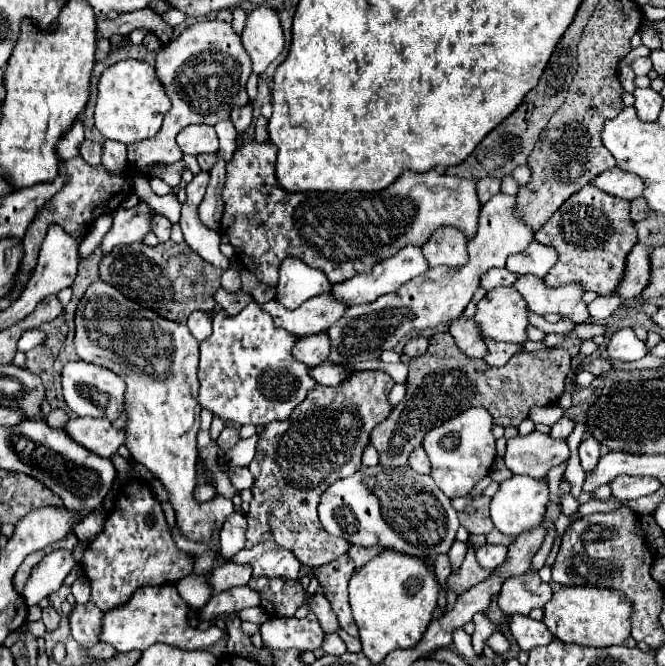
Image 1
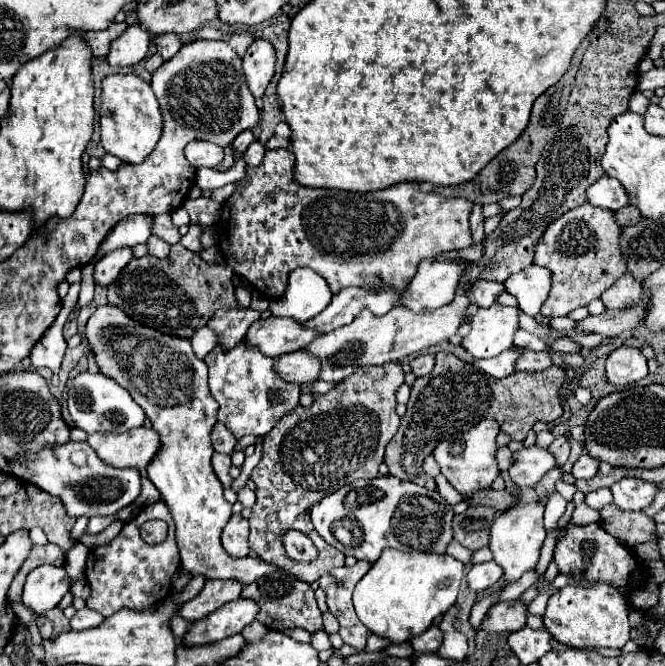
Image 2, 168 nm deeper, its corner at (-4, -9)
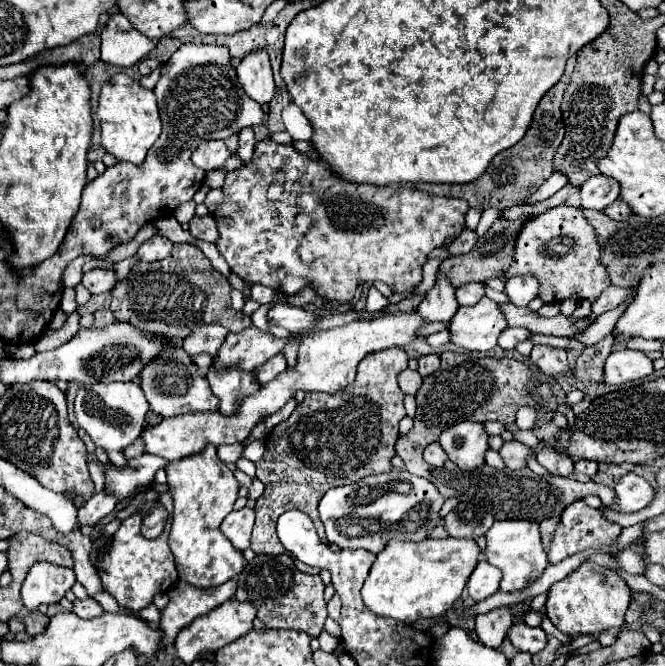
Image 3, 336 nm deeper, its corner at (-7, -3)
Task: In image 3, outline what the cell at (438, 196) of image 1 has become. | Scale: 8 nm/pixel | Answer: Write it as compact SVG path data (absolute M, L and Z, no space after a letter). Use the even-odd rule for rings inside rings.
M265 138L261 140L257 146L255 146L255 154L253 154L253 160L243 164L239 170L233 170L227 174L225 178L225 184L223 184L223 192L225 192L225 200L223 204L213 212L213 218L217 222L217 230L219 230L219 240L215 242L219 254L227 260L229 268L233 274L237 274L243 282L245 282L245 300L249 298L249 292L251 292L251 286L253 284L263 284L263 286L269 286L273 288L275 292L281 292L285 296L295 296L299 294L299 290L303 290L305 286L309 288L315 288L315 294L321 296L323 300L329 300L329 302L335 302L335 304L345 304L345 302L351 302L353 296L355 296L355 290L359 286L359 282L367 282L367 284L373 284L375 280L381 280L385 282L393 292L405 292L405 290L411 290L413 286L417 286L421 282L421 266L427 262L427 256L433 248L439 248L447 238L451 236L459 236L461 230L465 228L465 214L469 210L467 202L465 200L459 200L459 198L445 198L445 196L433 196L433 194L427 194L427 192L419 192L419 190L413 190L413 188L407 188L407 186L369 186L369 184L355 184L355 182L347 182L343 180L341 176L333 174L331 168L321 162L321 160L313 160L309 158L307 154L301 154L297 152L293 146L285 146L285 144L277 144L273 142L271 138ZM301 194L315 194L319 198L319 206L311 212L311 214L301 214L295 206L295 200L297 196Z

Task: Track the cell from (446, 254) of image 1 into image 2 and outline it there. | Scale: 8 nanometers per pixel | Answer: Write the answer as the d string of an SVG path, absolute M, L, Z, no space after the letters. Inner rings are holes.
M424 260L420 262L408 292L404 294L404 306L410 310L436 310L454 298L454 290L462 278L466 260Z

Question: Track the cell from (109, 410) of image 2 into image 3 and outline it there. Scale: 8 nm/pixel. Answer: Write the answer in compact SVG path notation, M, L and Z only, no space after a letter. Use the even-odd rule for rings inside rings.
M99 382L91 388L79 388L75 398L75 416L79 426L91 436L95 446L101 446L107 452L109 460L117 468L127 468L127 458L123 452L141 436L147 410L149 404L145 400L145 394L135 382Z

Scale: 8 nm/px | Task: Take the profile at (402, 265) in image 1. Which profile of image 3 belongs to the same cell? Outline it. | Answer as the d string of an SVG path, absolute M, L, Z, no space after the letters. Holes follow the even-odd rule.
M279 304L275 308L269 310L269 320L285 330L289 330L291 334L293 332L299 332L299 330L309 330L315 326L315 318L317 314L309 314L301 308L295 308L295 306L287 306L287 304Z

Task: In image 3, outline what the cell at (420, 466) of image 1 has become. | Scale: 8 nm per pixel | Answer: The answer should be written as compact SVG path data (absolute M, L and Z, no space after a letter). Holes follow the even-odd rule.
M433 442L433 444L429 444L429 446L425 448L425 460L427 460L429 464L441 468L441 466L445 464L445 460L447 460L447 454L443 452L443 448L441 448L437 442Z

